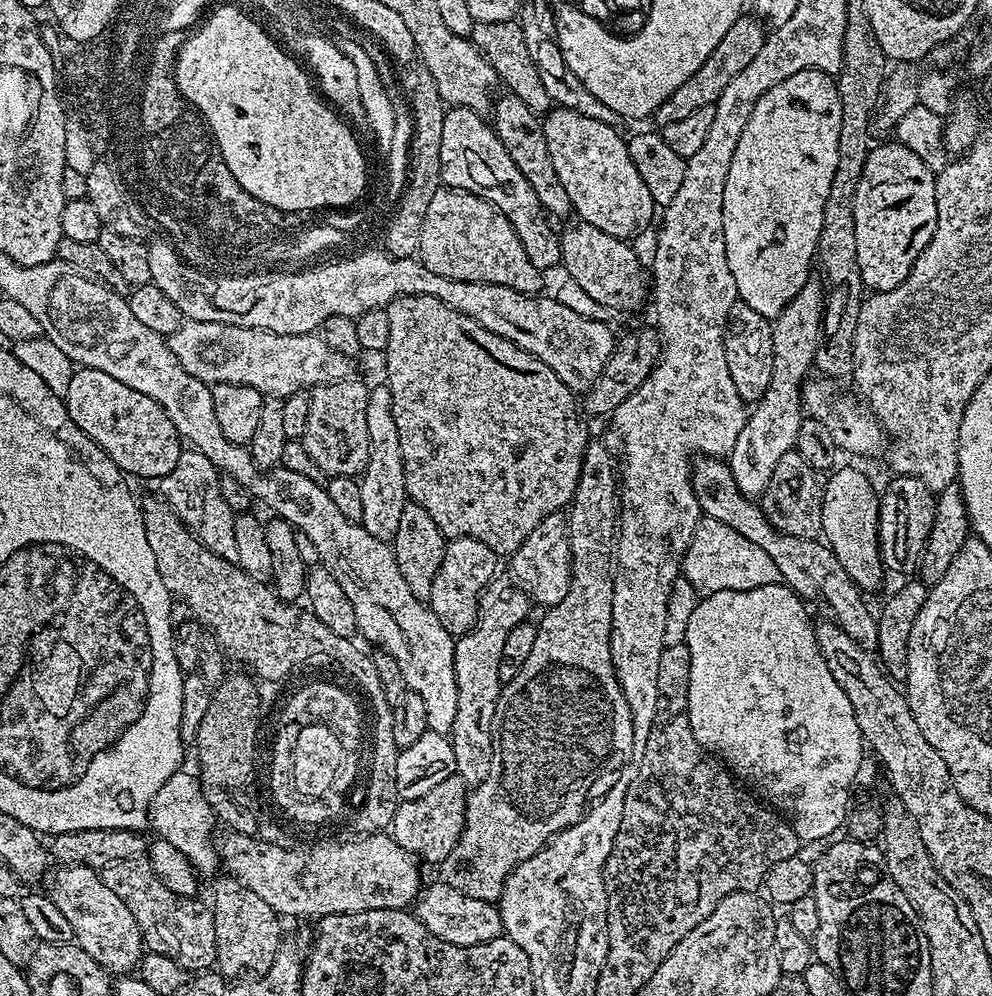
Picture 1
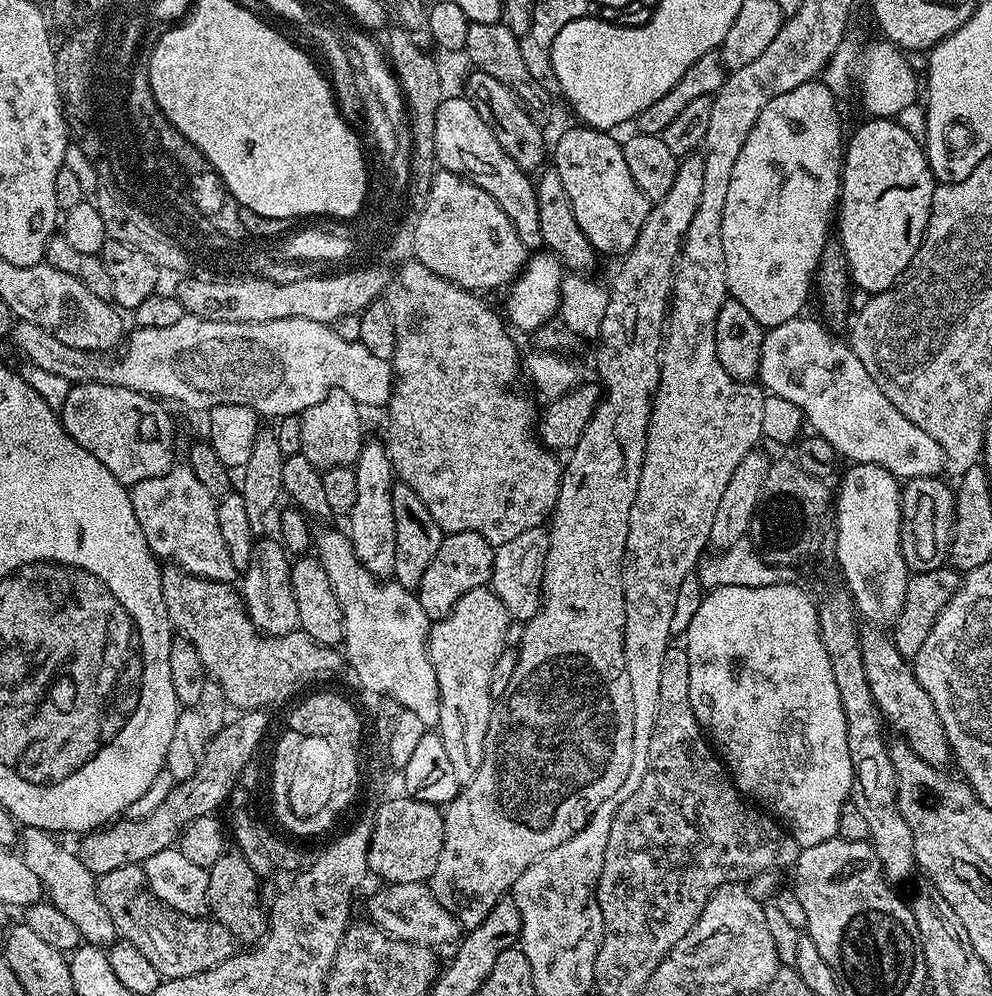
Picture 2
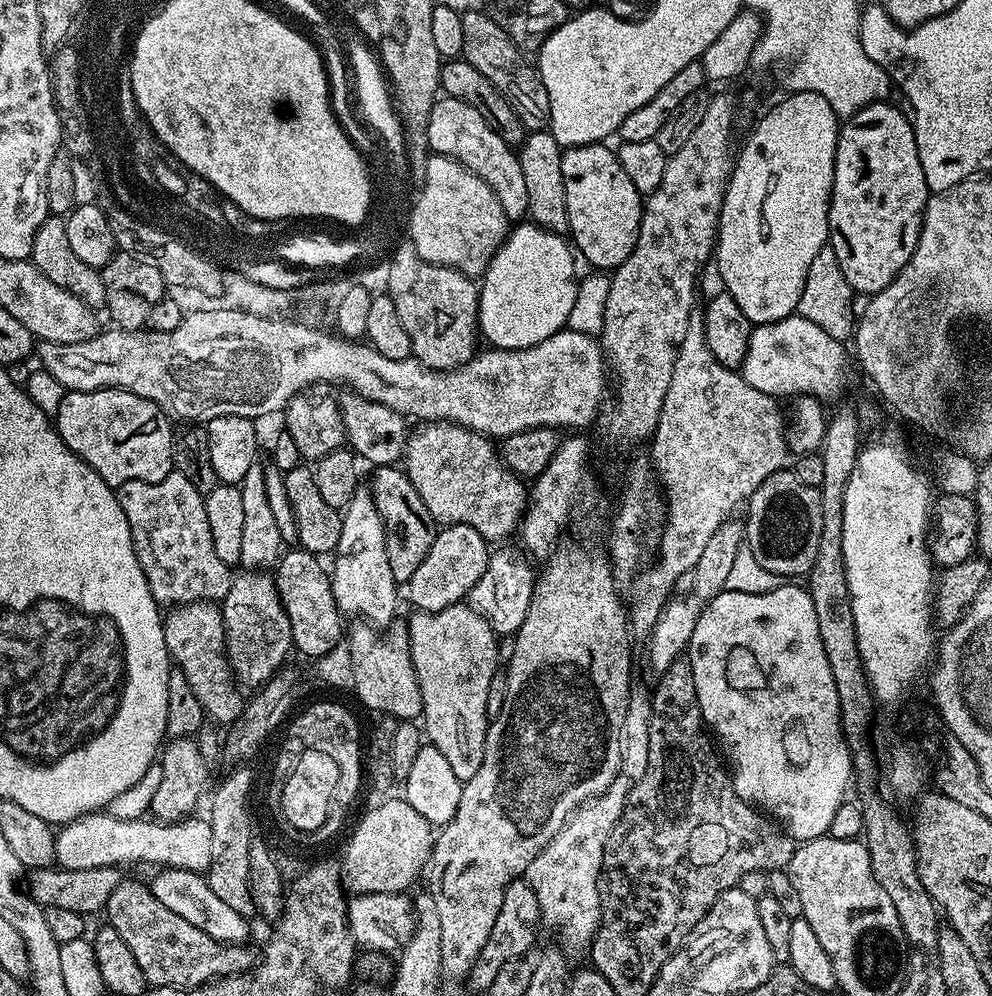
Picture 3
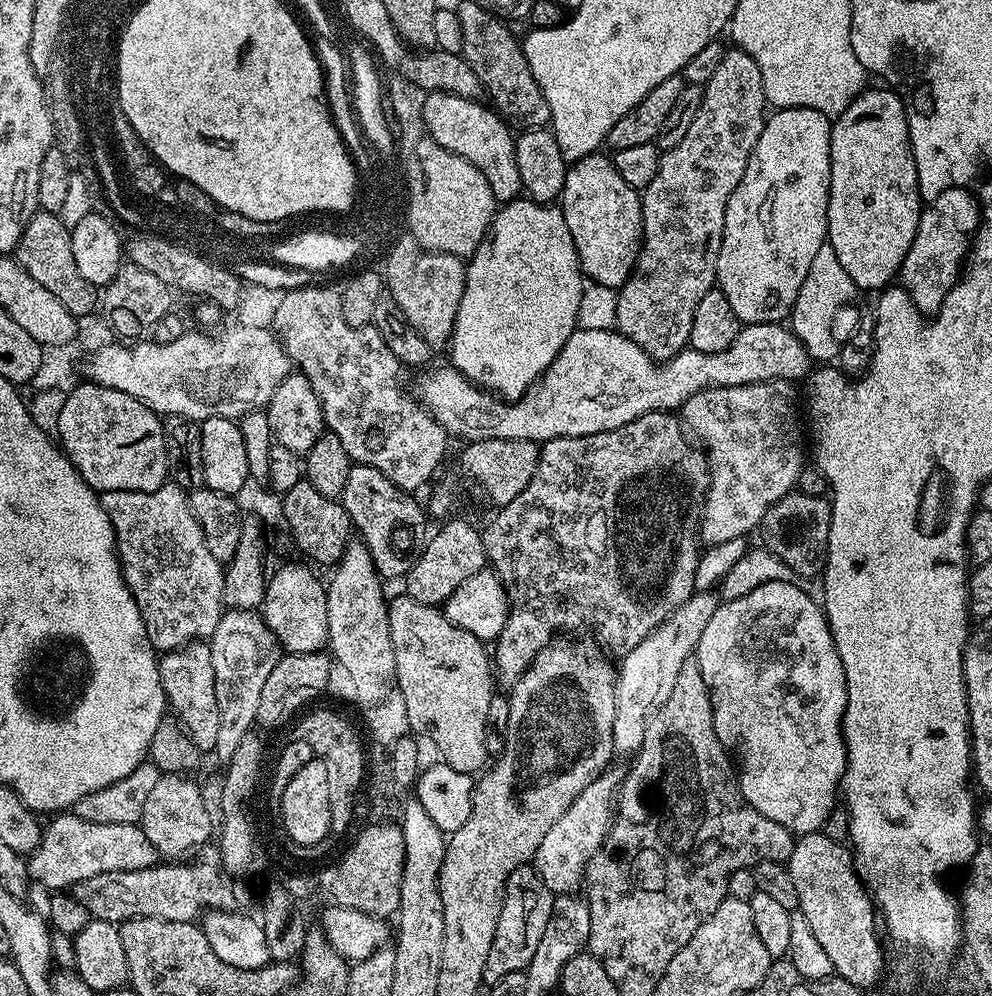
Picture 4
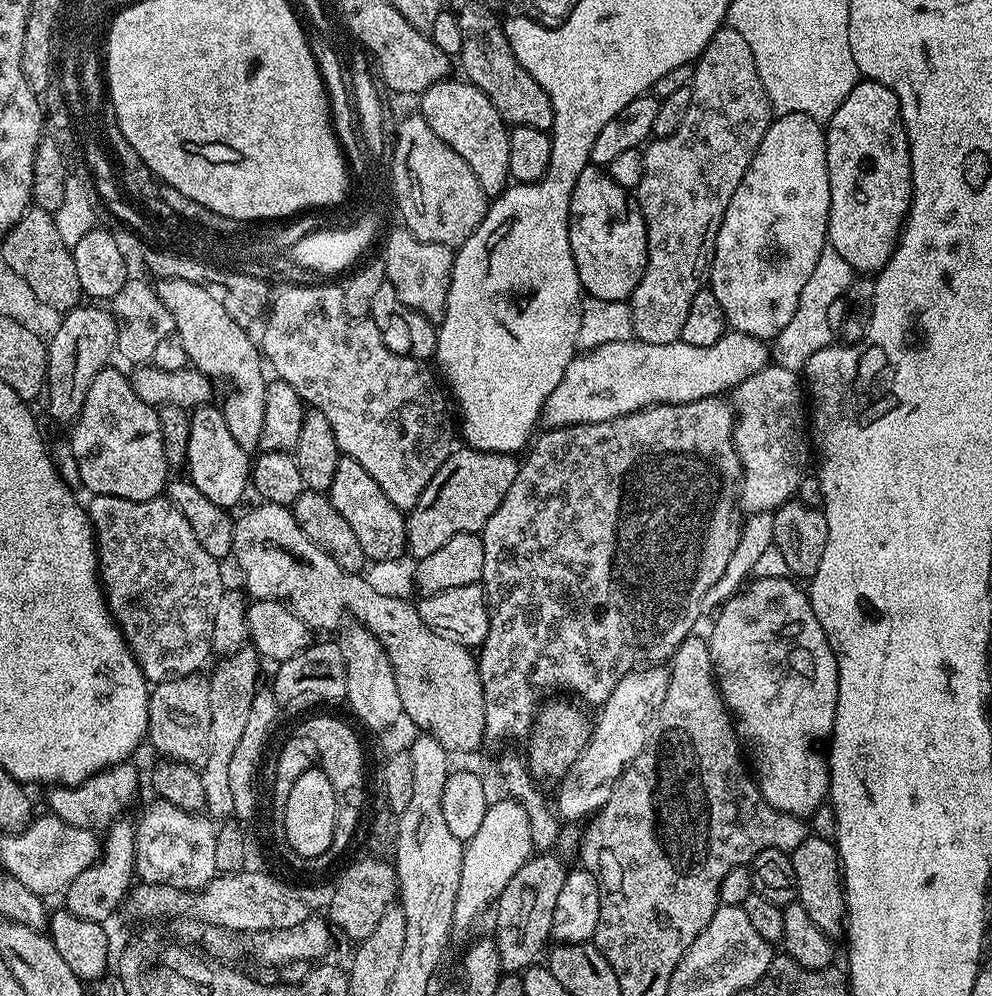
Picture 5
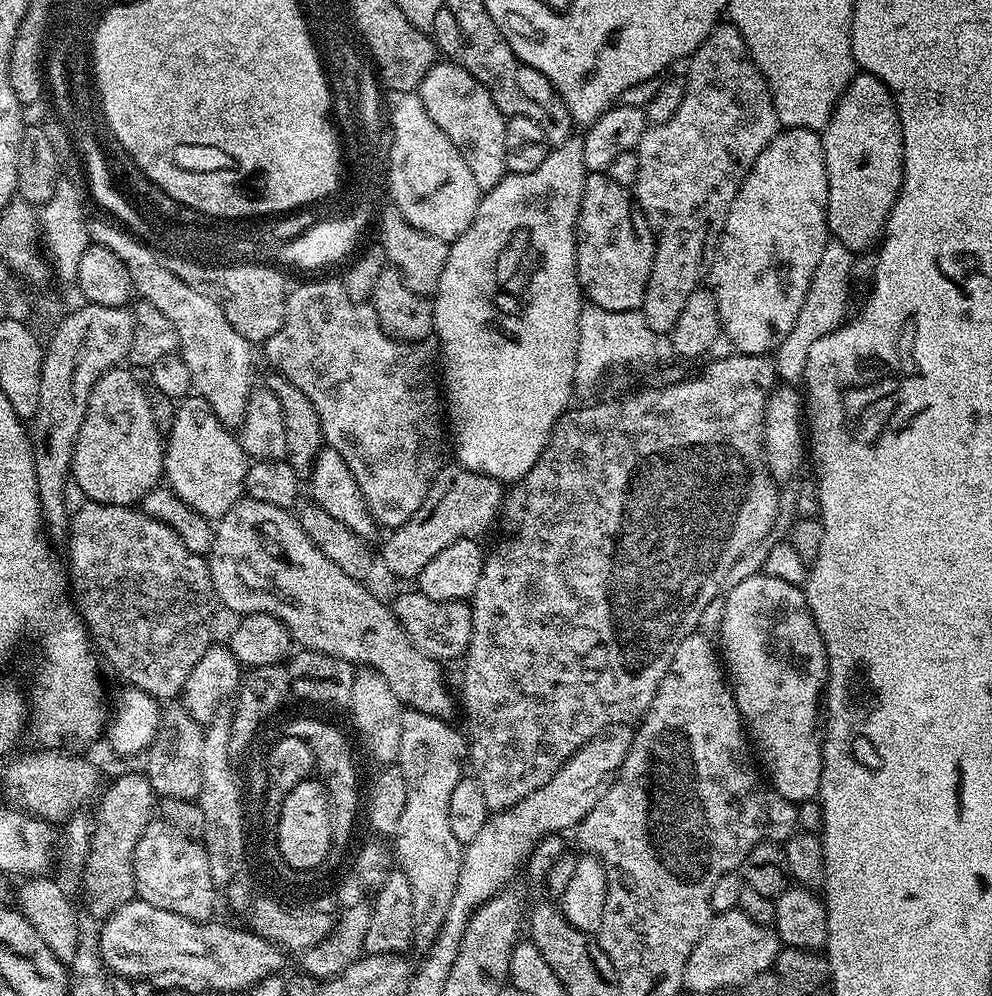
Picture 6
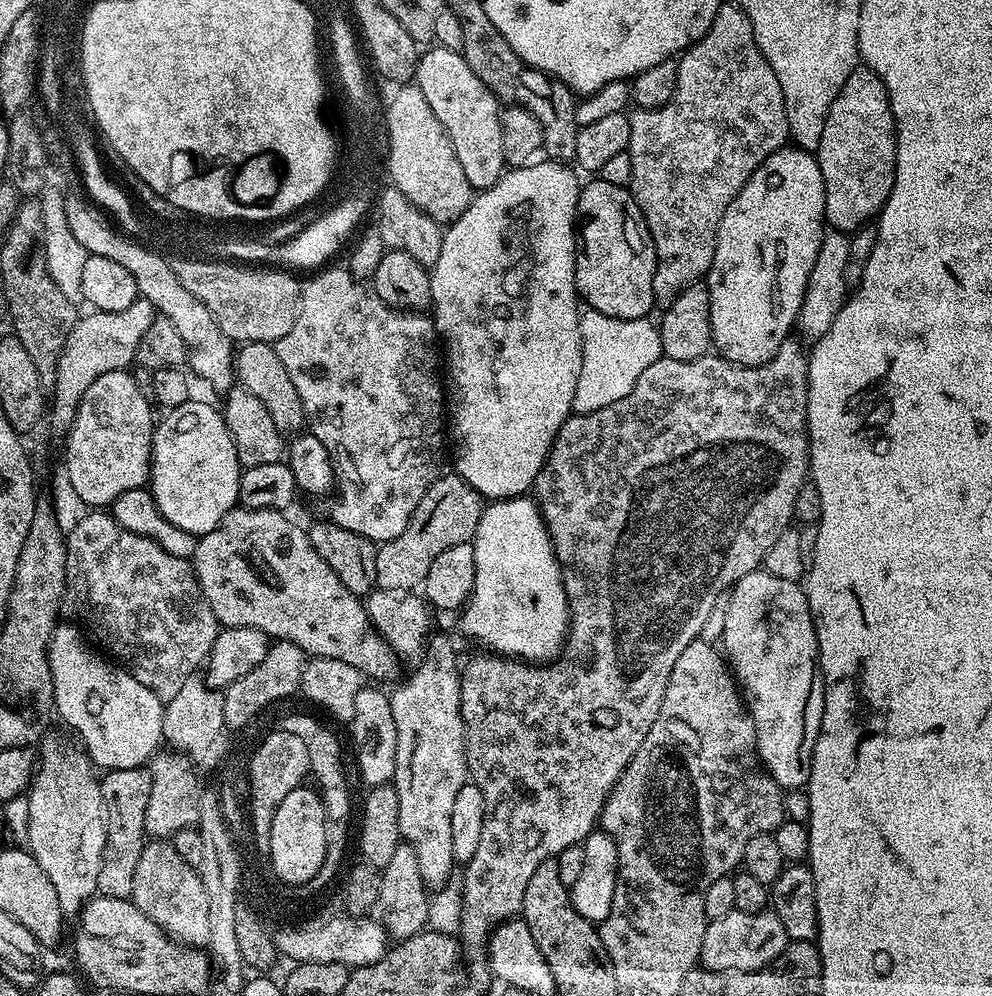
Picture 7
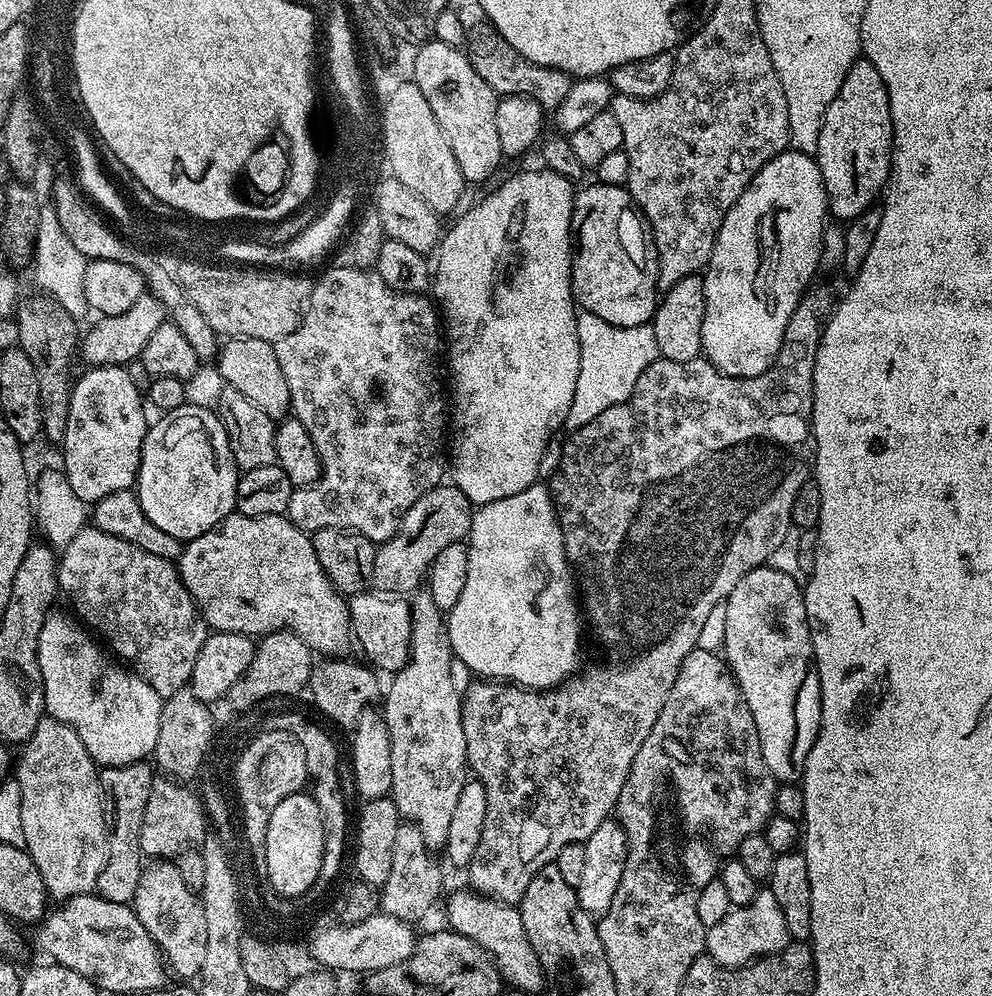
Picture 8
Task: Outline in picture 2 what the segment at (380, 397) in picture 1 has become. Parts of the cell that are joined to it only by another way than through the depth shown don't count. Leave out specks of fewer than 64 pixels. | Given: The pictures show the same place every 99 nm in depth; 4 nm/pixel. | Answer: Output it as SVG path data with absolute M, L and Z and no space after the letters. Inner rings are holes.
M369 439L360 448L355 462L356 477L358 478L358 494L354 506L346 517L346 531L354 546L354 554L378 578L392 576L394 570L394 502L392 501L392 486L394 473L392 460L388 457L387 447L376 440Z

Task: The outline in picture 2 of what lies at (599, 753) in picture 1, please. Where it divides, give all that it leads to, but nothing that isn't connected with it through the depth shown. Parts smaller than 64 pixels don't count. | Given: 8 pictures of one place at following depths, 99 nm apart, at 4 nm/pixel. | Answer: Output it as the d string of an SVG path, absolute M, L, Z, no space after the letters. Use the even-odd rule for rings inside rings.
M693 154L680 160L678 174L674 174L674 186L670 186L666 198L655 201L648 211L646 222L642 222L642 230L638 234L638 242L623 257L616 277L610 283L608 301L606 302L606 315L602 317L602 330L598 337L596 348L596 368L600 371L599 379L602 381L602 395L600 404L592 411L590 422L586 430L578 438L575 448L571 449L566 463L562 468L560 493L558 502L554 506L550 517L550 531L548 532L548 557L544 563L544 583L542 585L542 607L533 620L523 625L524 633L518 643L517 665L514 676L510 680L506 692L493 703L490 714L490 726L486 730L484 743L484 757L482 766L478 766L478 774L469 784L463 785L456 796L443 809L444 814L444 841L442 854L438 854L438 866L434 866L434 874L430 887L434 898L446 906L460 921L461 929L471 930L477 928L494 910L500 897L511 893L514 882L518 882L521 874L530 867L542 854L554 850L554 846L562 846L574 835L588 825L588 818L598 804L619 785L620 781L630 774L632 761L632 743L634 742L634 702L630 698L630 674L626 674L626 654L624 653L624 627L626 626L626 602L624 601L624 547L630 526L630 506L634 502L634 494L638 494L638 482L642 478L644 465L644 451L648 437L648 423L652 413L652 398L656 395L656 387L660 381L660 348L664 344L664 330L668 322L668 309L672 299L672 277L676 270L676 260L680 257L680 245L684 239L684 232L690 226L690 218L694 218L694 210L698 206L698 198L702 198L702 170L704 157Z

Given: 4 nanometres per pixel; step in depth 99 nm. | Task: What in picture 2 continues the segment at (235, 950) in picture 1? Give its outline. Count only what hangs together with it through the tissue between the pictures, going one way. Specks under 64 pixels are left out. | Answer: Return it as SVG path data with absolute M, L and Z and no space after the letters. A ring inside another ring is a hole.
M239 850L221 852L218 862L208 869L210 890L208 907L211 915L230 930L237 941L244 946L252 946L264 939L268 930L268 912L260 905L260 888L256 872L251 868Z

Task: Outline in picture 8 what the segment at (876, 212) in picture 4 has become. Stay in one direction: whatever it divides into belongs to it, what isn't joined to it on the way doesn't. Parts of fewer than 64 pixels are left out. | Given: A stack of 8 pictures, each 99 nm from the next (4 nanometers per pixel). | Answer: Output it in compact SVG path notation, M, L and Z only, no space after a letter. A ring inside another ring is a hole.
M861 58L850 66L842 82L842 90L838 90L838 98L834 98L834 102L830 102L830 110L826 110L814 159L820 167L824 193L828 196L828 211L833 217L837 216L840 222L852 220L867 208L873 207L885 191L892 170L892 115L886 82L882 82L882 74L874 70L870 61Z

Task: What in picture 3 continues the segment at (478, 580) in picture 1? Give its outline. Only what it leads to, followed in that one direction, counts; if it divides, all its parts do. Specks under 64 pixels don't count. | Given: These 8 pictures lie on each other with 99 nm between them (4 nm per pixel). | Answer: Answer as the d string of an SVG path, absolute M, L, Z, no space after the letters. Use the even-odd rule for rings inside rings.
M445 524L437 531L434 546L430 546L426 558L422 558L418 570L409 578L406 585L408 600L417 612L437 612L461 603L474 590L474 582L486 574L490 544L465 524Z

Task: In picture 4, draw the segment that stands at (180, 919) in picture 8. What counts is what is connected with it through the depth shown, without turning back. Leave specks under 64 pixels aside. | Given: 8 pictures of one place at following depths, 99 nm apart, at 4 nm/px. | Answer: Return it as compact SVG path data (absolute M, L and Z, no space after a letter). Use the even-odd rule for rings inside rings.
M162 774L154 790L146 797L139 825L157 853L164 858L184 858L187 852L200 848L213 835L202 802L202 788L199 783L188 780L184 774Z

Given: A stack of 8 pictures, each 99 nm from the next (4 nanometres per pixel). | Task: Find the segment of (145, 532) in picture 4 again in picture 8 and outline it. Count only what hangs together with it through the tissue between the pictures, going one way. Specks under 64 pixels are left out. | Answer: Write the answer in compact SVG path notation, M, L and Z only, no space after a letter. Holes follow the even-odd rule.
M85 526L59 553L56 582L59 591L68 595L71 611L93 633L101 632L112 643L111 651L131 665L136 675L141 676L161 698L185 691L192 678L194 658L198 658L198 650L202 650L202 642L210 632L197 613L192 595L180 581L180 571L173 561L158 558L158 554L146 554L146 550L122 538L114 538L114 534Z

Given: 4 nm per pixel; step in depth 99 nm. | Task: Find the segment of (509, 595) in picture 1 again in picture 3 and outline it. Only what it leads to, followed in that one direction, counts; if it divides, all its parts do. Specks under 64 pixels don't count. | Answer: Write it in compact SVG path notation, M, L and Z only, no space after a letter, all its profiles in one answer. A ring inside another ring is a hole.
M464 602L450 606L446 610L438 610L437 612L413 611L411 615L412 617L406 620L408 649L414 666L414 674L418 678L418 690L422 694L422 706L424 707L422 732L426 737L427 743L434 745L438 750L442 750L442 754L446 757L446 762L450 762L450 767L454 769L454 774L458 774L458 778L463 782L474 778L474 774L478 774L478 766L482 766L482 754L486 750L486 734L490 723L486 710L486 694L489 693L490 680L498 671L498 665L496 665L496 643L498 643L498 637L492 631L492 627L486 622L486 618L482 618L471 606Z

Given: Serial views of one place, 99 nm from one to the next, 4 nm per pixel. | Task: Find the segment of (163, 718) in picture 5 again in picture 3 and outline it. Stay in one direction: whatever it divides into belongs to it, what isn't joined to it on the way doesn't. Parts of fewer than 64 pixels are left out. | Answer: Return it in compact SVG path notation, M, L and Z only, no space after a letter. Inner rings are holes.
M195 600L192 604L173 607L169 612L172 613L167 613L164 621L164 637L171 663L186 676L190 689L201 703L205 717L217 725L232 725L244 711L246 700L245 697L239 696L241 693L228 664L221 605L206 600Z

